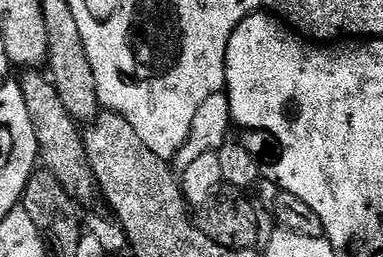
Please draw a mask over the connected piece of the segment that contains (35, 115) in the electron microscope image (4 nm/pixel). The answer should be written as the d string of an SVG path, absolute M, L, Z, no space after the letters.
M28 68L21 74L24 75L19 75L18 81L26 100L26 110L30 112L30 124L34 124L34 132L38 136L39 161L43 169L58 176L62 188L66 188L66 192L70 192L70 196L76 199L77 203L85 204L84 202L90 201L92 197L97 197L98 185L88 163L81 127L70 116L70 112L66 112L62 96L58 96L58 88L54 88L47 73Z

